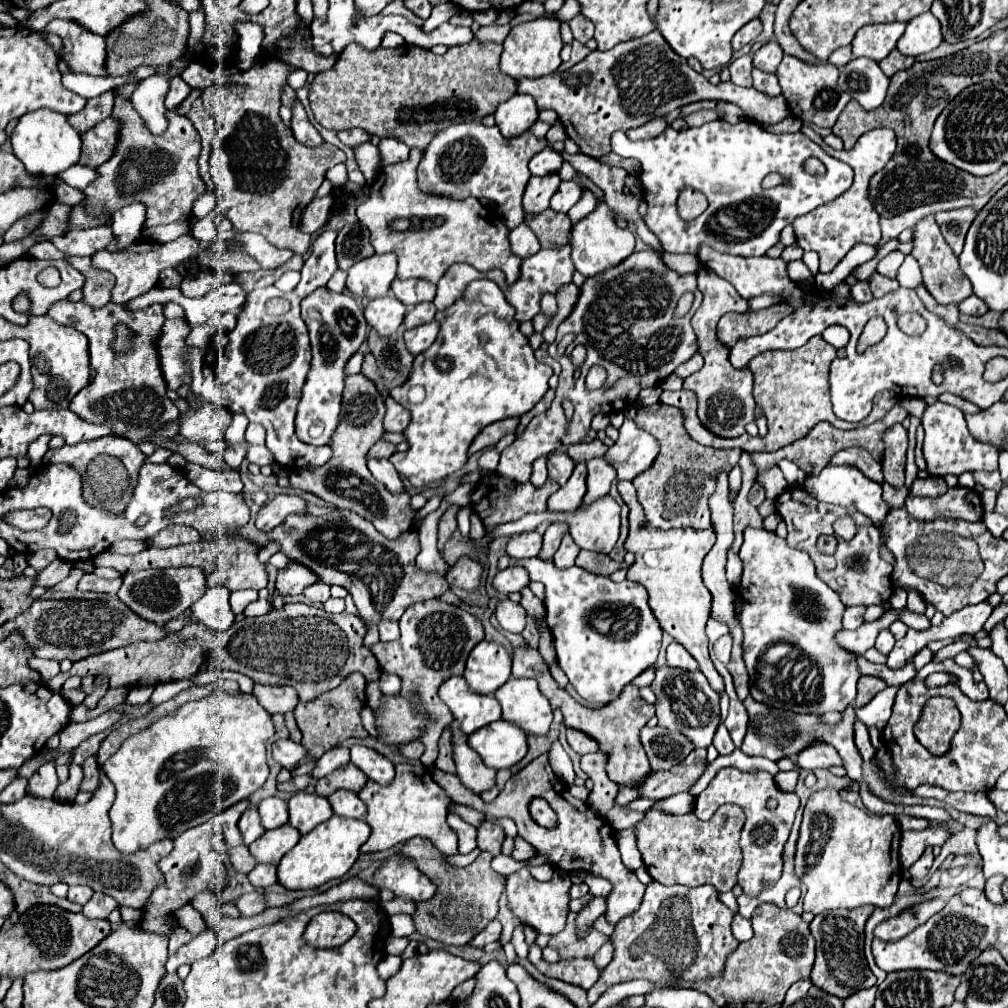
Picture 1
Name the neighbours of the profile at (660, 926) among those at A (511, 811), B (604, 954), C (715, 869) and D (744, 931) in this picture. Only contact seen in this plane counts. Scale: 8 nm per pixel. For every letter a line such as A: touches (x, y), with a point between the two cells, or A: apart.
A: touches (636, 909)
B: touches (612, 957)
C: touches (686, 886)
D: touches (732, 933)

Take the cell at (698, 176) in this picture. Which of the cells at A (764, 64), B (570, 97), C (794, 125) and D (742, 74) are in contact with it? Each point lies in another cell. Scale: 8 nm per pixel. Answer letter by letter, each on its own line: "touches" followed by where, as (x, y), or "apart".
A: apart
B: touches (611, 137)
C: touches (779, 133)
D: apart

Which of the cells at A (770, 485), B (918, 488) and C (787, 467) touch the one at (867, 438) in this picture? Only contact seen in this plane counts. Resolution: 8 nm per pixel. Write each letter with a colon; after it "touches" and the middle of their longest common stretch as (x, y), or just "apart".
A: touches (767, 468)
B: apart
C: touches (793, 463)

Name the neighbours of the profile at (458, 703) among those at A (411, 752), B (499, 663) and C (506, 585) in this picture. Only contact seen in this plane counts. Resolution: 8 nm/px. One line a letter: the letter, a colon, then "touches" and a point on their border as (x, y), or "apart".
A: apart
B: touches (475, 690)
C: apart

